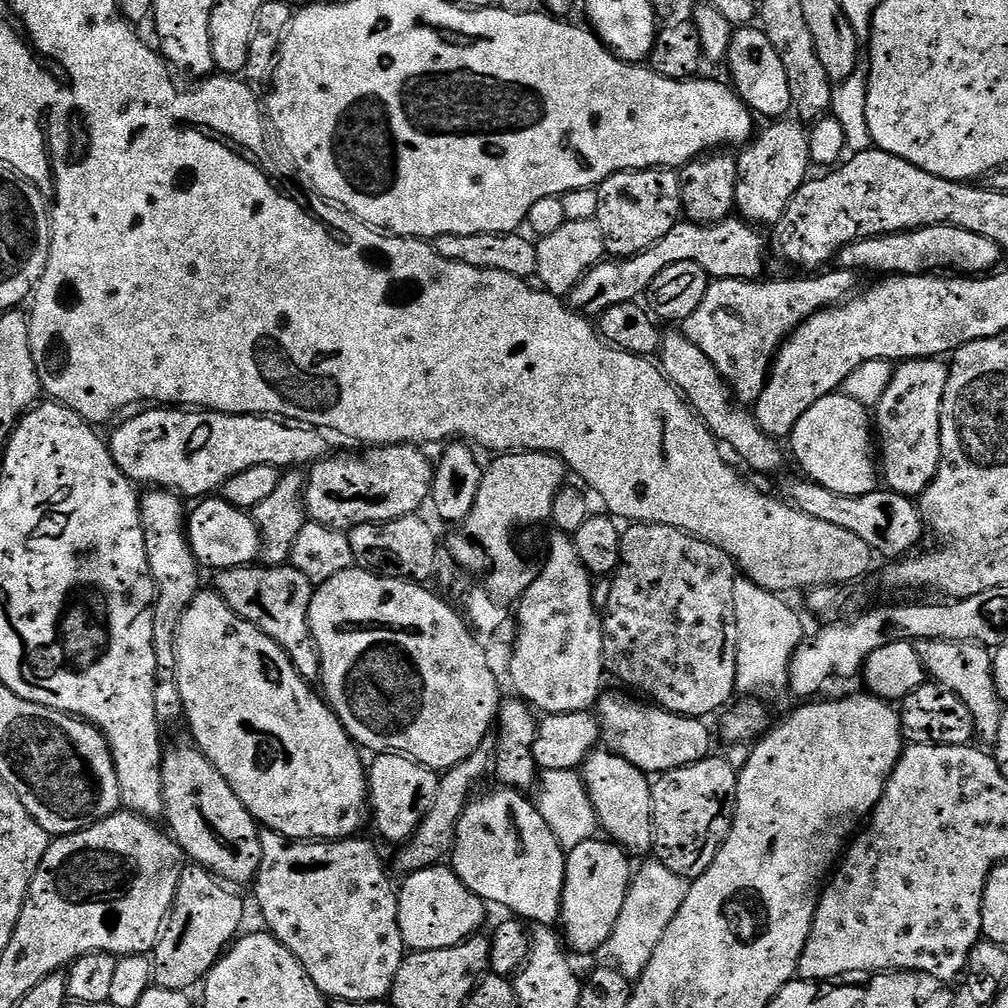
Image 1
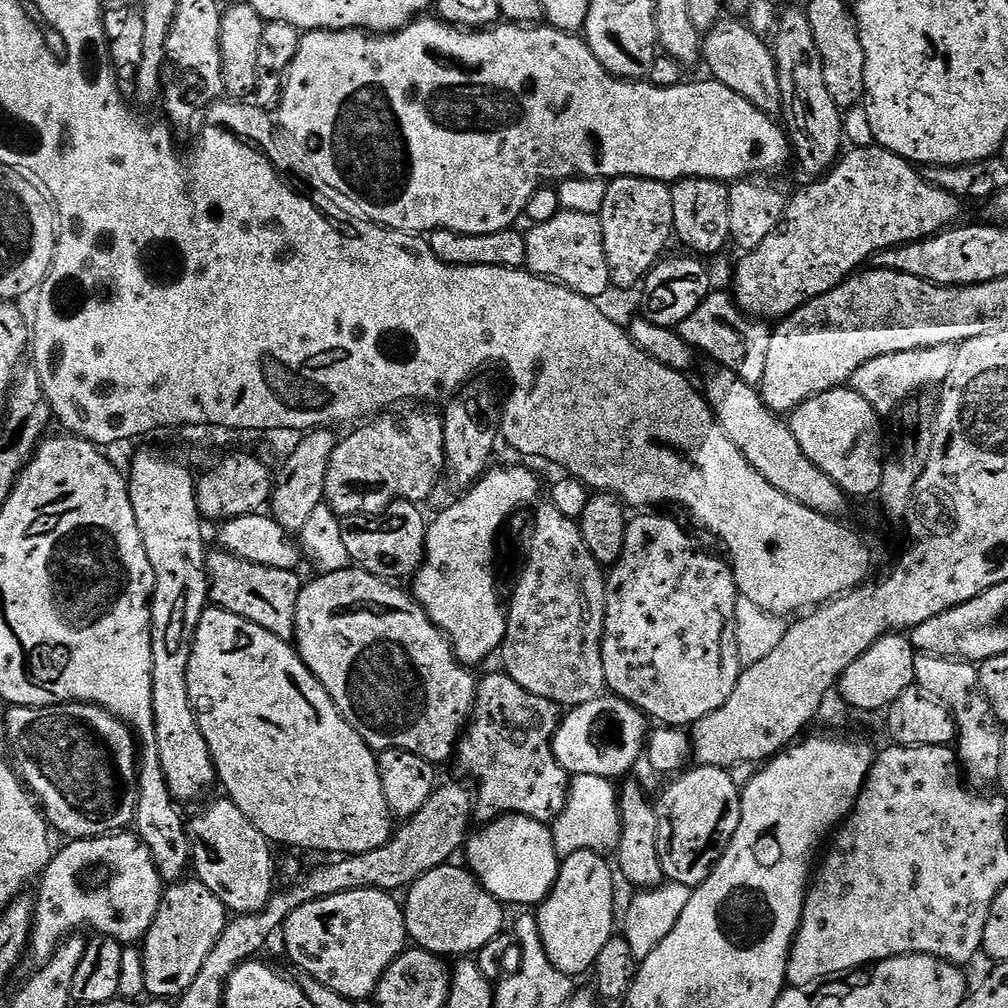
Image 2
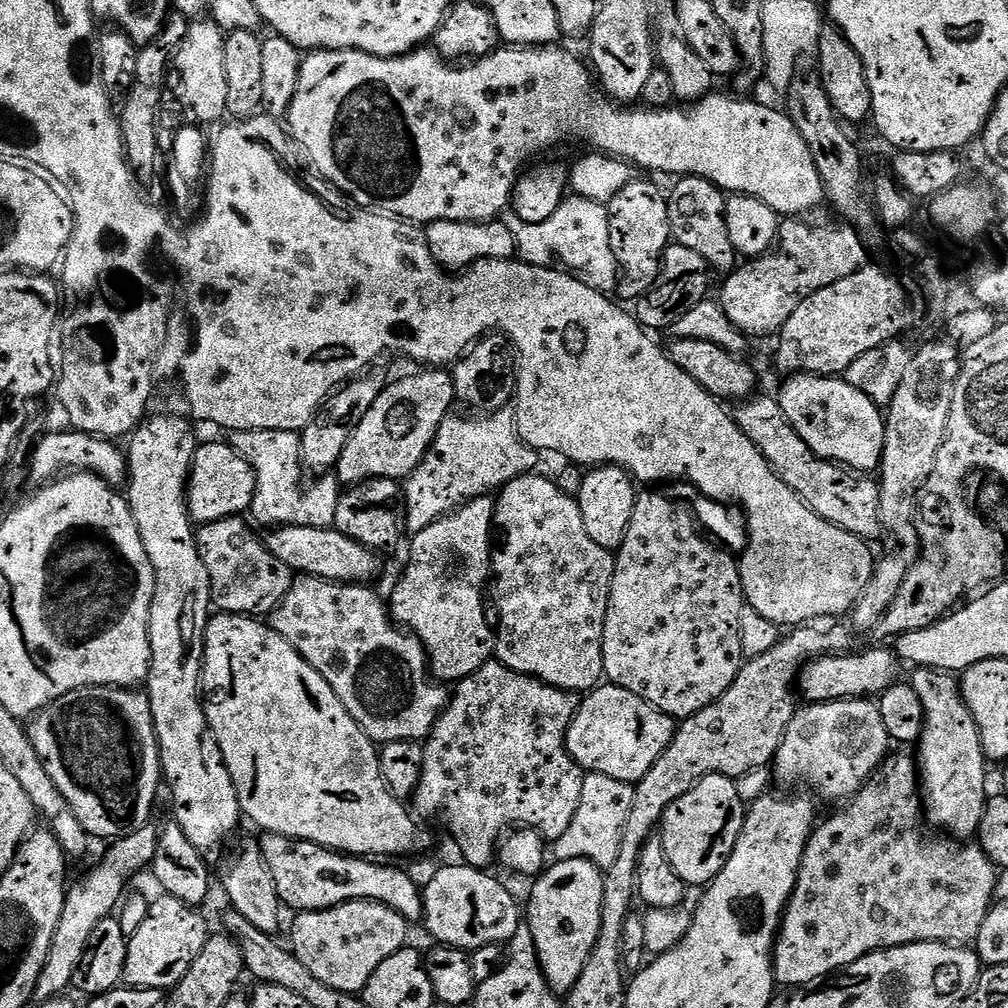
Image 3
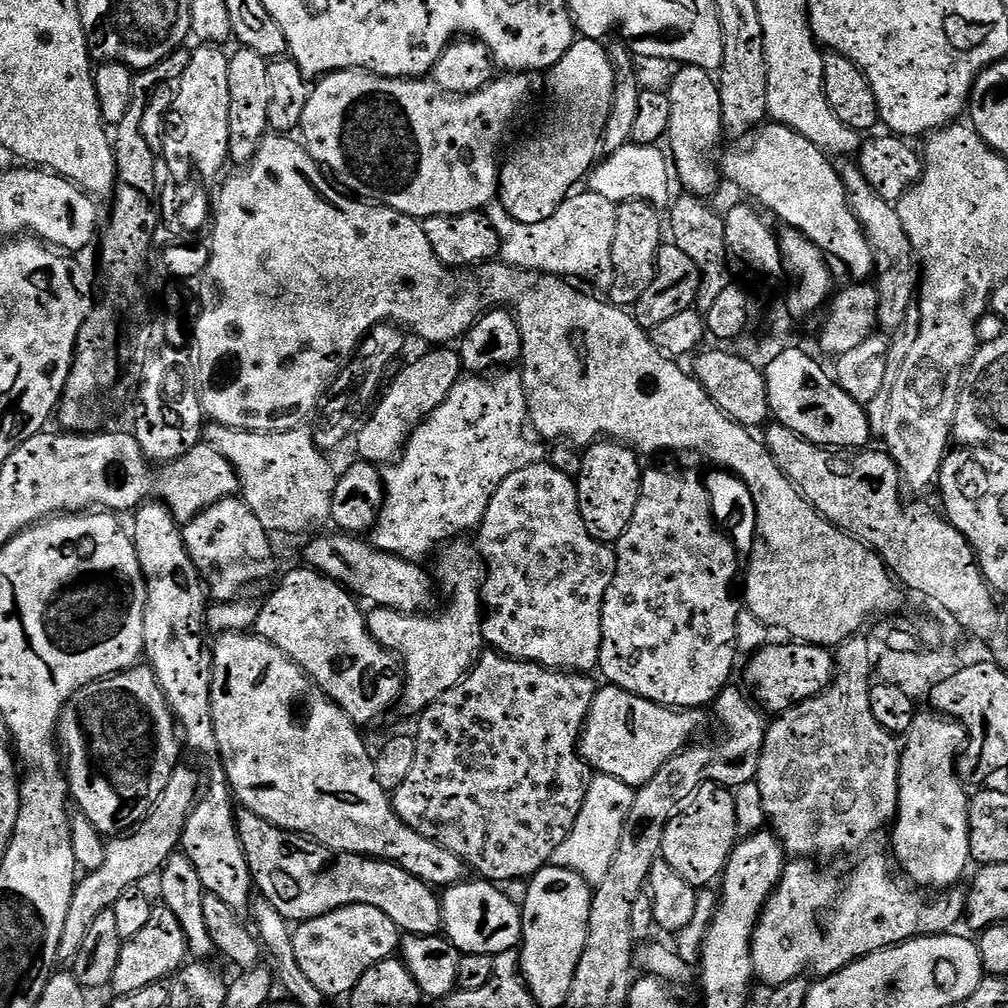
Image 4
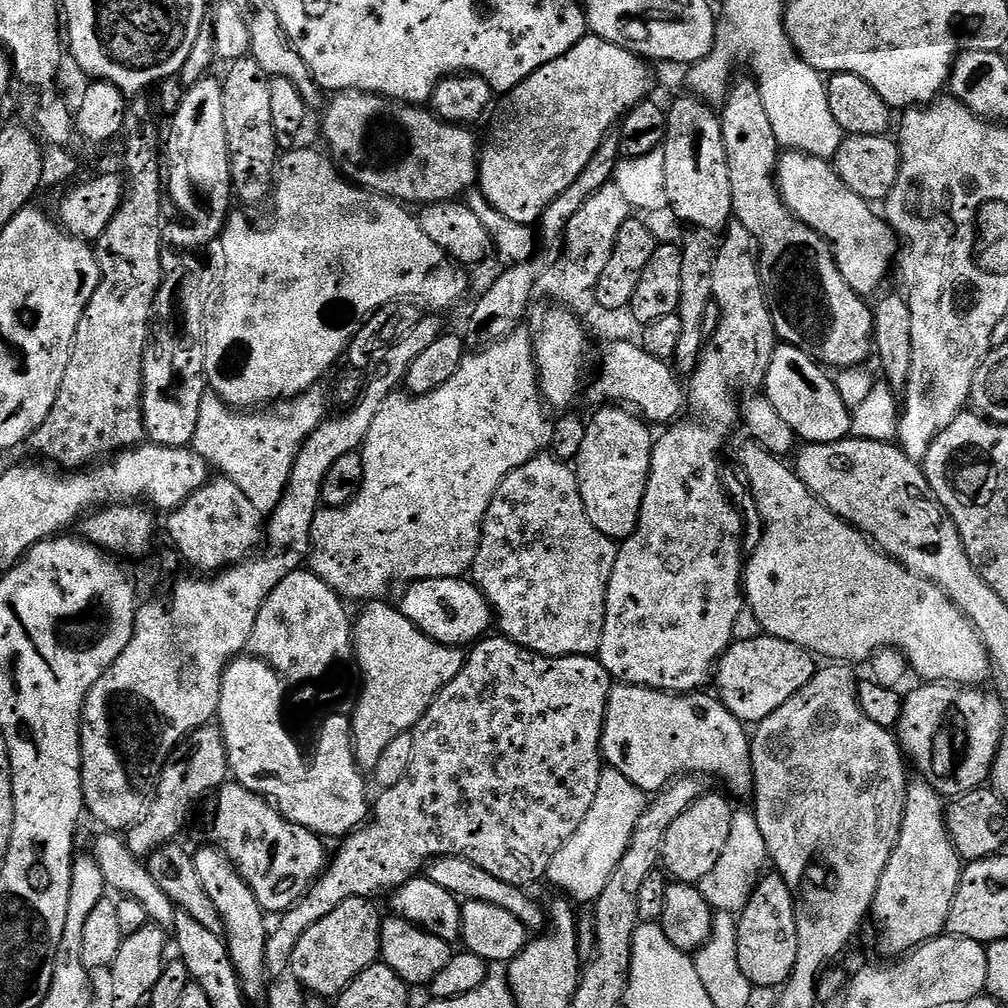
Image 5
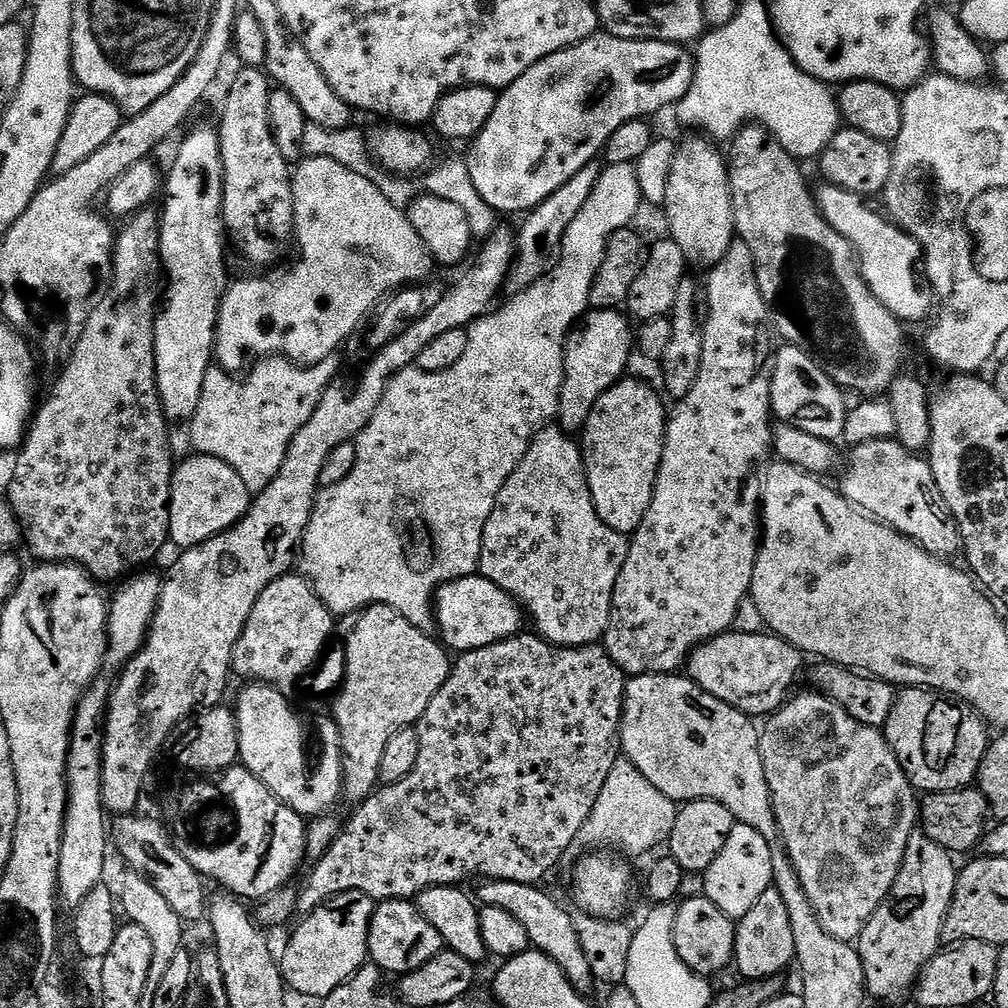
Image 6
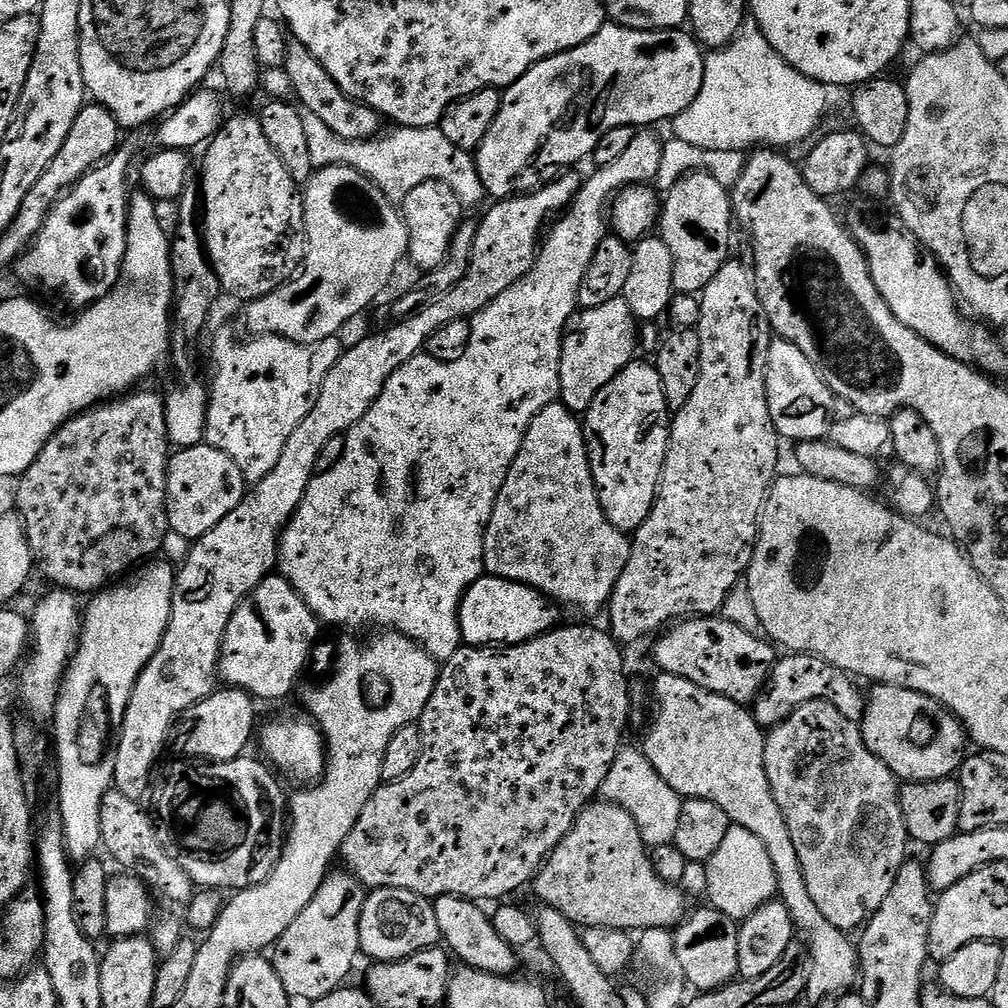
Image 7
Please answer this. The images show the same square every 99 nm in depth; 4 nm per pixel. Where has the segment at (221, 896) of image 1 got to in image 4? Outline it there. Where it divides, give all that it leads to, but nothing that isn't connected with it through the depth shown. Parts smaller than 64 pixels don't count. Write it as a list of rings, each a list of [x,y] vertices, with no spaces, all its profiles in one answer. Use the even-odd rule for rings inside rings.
[[[153,907],[150,922],[147,922],[138,934],[121,943],[118,966],[114,970],[114,978],[110,985],[111,991],[114,990],[116,996],[125,996],[134,994],[134,990],[142,990],[142,986],[167,981],[185,966],[189,956],[186,934],[178,918],[174,918],[169,908]]]

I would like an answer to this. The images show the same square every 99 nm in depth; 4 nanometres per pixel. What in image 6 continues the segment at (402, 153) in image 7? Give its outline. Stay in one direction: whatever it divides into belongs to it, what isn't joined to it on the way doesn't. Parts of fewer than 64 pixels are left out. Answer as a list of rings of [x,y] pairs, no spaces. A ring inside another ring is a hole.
[[[308,124],[306,126],[306,134],[302,138],[304,156],[330,158],[334,162],[338,162],[342,166],[362,174],[367,180],[374,182],[374,186],[378,186],[378,190],[382,190],[382,194],[386,194],[386,198],[390,198],[390,202],[394,202],[394,206],[399,208],[407,209],[414,197],[420,193],[446,198],[446,202],[454,202],[458,206],[462,206],[462,214],[466,214],[466,218],[470,222],[470,230],[474,233],[477,241],[483,242],[487,240],[496,231],[498,214],[488,205],[486,198],[482,198],[482,194],[474,187],[474,182],[470,182],[470,170],[468,169],[467,159],[444,160],[440,165],[437,163],[435,166],[429,167],[419,178],[411,180],[409,177],[388,171],[381,167],[380,164],[374,162],[370,155],[365,133],[363,131],[361,133],[355,132],[354,129],[355,127],[349,126],[343,132],[335,132],[334,130],[326,130],[317,124]]]

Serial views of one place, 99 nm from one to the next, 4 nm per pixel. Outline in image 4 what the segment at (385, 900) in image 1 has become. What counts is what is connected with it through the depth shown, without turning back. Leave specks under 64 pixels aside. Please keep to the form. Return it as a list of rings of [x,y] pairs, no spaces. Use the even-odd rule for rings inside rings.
[[[351,904],[295,925],[292,941],[294,958],[302,966],[302,974],[318,986],[325,998],[347,997],[358,986],[362,974],[379,960],[387,960],[399,949],[402,939],[400,928],[374,906]]]

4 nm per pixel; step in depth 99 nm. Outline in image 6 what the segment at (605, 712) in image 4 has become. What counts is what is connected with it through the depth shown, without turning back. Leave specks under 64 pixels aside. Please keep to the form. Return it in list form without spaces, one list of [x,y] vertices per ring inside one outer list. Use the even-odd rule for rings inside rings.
[[[647,672],[641,676],[627,677],[624,685],[624,709],[620,719],[620,751],[623,759],[634,762],[634,766],[638,766],[638,770],[642,770],[642,774],[646,774],[647,780],[658,790],[662,790],[662,794],[666,794],[666,798],[677,802],[687,802],[689,800],[722,802],[722,806],[726,806],[726,810],[730,810],[730,814],[735,818],[737,824],[745,824],[752,827],[753,830],[758,830],[758,834],[762,834],[762,838],[772,842],[778,836],[776,819],[770,802],[770,786],[766,786],[766,770],[762,770],[760,734],[757,725],[754,726],[752,724],[755,724],[753,717],[742,714],[734,706],[714,698],[714,694],[706,694],[706,690],[702,690],[702,686],[698,686],[687,675]]]

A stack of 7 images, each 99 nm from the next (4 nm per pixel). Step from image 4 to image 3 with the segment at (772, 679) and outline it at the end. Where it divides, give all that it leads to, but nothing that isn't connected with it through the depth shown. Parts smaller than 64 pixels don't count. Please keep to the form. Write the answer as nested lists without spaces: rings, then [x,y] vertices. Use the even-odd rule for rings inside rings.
[[[872,648],[869,652],[864,652],[861,656],[848,656],[849,654],[829,654],[826,656],[818,656],[815,657],[809,664],[805,664],[803,668],[800,670],[800,675],[798,677],[798,688],[802,693],[804,691],[805,701],[808,704],[825,704],[826,702],[830,702],[831,700],[855,700],[857,698],[876,698],[879,697],[881,692],[885,692],[887,688],[890,686],[894,686],[901,679],[900,676],[900,664],[896,661],[896,656],[891,652],[888,648]]]

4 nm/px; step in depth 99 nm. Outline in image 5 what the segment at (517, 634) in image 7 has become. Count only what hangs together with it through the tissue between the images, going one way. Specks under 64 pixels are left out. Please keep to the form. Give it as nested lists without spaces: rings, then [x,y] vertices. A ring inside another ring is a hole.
[[[451,576],[413,580],[405,588],[408,589],[405,590],[404,597],[398,601],[401,614],[410,618],[410,622],[414,622],[422,634],[434,638],[438,643],[471,646],[489,635],[494,624],[492,606],[471,579]]]

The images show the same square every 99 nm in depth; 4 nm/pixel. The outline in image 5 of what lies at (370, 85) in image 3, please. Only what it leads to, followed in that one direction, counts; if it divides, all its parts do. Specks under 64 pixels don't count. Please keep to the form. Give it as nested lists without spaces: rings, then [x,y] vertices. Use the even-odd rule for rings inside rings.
[[[373,92],[335,93],[327,101],[323,112],[324,136],[328,139],[327,151],[331,159],[349,181],[369,192],[391,196],[393,200],[408,206],[423,206],[439,200],[456,200],[477,183],[481,145],[471,127],[447,124],[427,107],[404,104]],[[785,151],[779,157],[774,175],[776,187],[780,189],[780,196],[784,199],[786,207],[832,245],[832,250],[836,254],[836,265],[838,270],[842,270],[842,278],[846,278],[846,286],[850,286],[850,290],[865,298],[871,297],[871,292],[879,293],[880,283],[888,276],[888,267],[896,256],[896,244],[898,245],[898,237],[889,228],[887,219],[877,209],[876,213],[872,209],[875,207],[869,201],[854,194],[854,190],[850,190],[850,186],[846,186],[846,182],[838,178],[835,167],[829,161],[817,156],[805,152]]]

